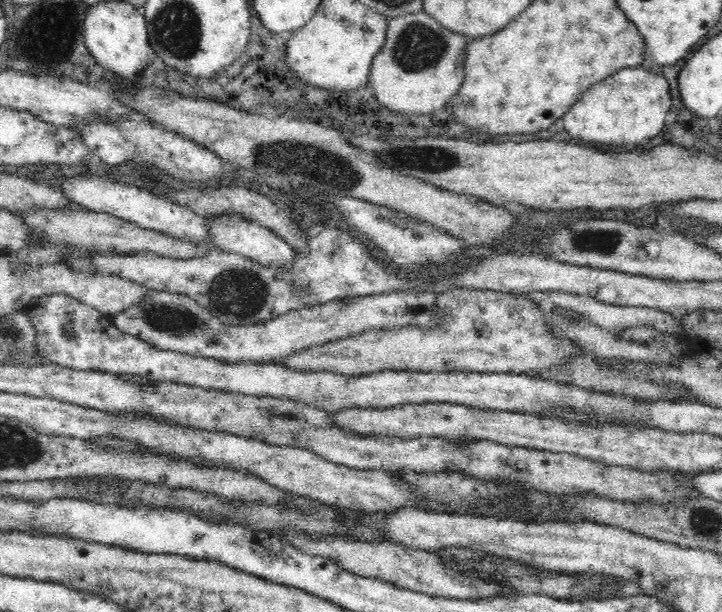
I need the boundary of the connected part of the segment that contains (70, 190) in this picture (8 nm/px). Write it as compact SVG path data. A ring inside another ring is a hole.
M92 178L92 180L74 180L62 184L64 192L72 198L72 202L78 203L82 209L94 212L106 212L110 216L116 216L139 226L153 230L154 232L167 233L174 236L175 240L186 240L189 244L211 243L212 231L209 230L209 219L194 214L184 205L168 202L168 199L158 198L154 192L150 194L148 189L138 190L122 184L114 184L104 178Z

